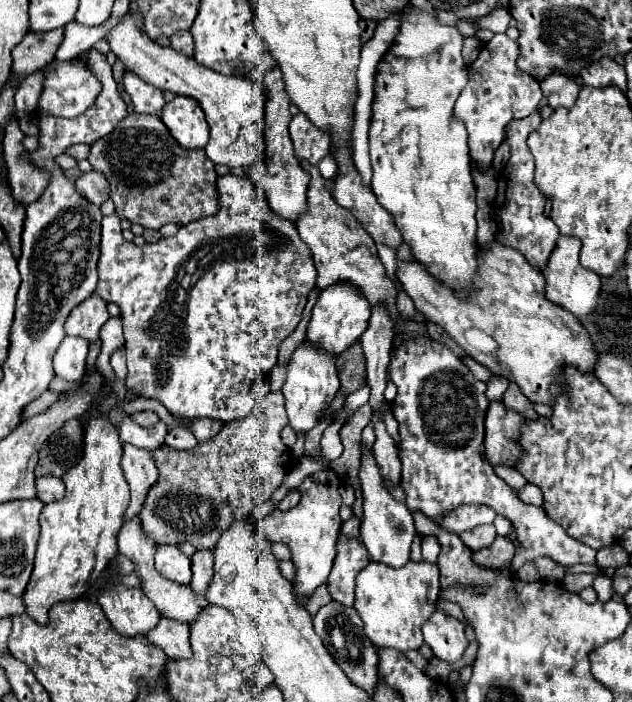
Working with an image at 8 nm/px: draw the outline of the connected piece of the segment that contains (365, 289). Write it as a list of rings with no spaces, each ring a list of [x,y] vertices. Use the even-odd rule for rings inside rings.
[[[318,172],[312,174],[308,186],[308,212],[300,216],[296,228],[300,238],[308,244],[312,252],[312,260],[316,266],[316,290],[324,290],[334,284],[352,284],[364,294],[372,308],[384,306],[392,320],[398,320],[402,314],[396,308],[398,288],[388,278],[384,264],[378,258],[376,244],[370,234],[362,228],[362,224],[350,214],[350,210],[336,204],[332,198],[332,180],[324,180]]]

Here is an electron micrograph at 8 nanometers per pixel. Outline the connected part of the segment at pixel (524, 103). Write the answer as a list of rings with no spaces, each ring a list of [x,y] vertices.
[[[496,34],[484,46],[476,62],[470,64],[468,84],[456,100],[454,114],[466,124],[470,158],[480,166],[478,170],[488,170],[492,166],[494,152],[506,138],[506,124],[510,120],[526,118],[530,112],[538,108],[538,102],[542,98],[540,82],[530,74],[518,70],[516,58],[518,58],[518,42],[508,40],[506,34]]]

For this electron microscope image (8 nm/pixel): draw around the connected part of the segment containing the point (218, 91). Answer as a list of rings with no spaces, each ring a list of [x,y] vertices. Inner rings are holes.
[[[130,10],[120,18],[114,28],[110,28],[106,40],[110,44],[110,50],[126,66],[126,70],[142,78],[146,84],[152,84],[158,90],[170,90],[176,96],[190,96],[202,106],[210,126],[210,142],[204,152],[214,164],[224,164],[228,168],[248,168],[256,162],[264,162],[258,146],[264,132],[264,82],[234,76],[226,78],[218,72],[212,72],[210,68],[204,68],[190,56],[178,54],[172,48],[158,46],[142,30],[142,16]]]

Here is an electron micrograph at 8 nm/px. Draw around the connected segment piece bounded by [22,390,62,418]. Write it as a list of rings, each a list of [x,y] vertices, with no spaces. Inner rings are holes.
[[[44,392],[38,400],[34,400],[26,410],[24,410],[24,416],[22,418],[30,418],[30,416],[34,416],[34,414],[42,414],[42,412],[46,412],[56,400],[60,400],[60,396],[62,394],[54,394],[54,392]]]

